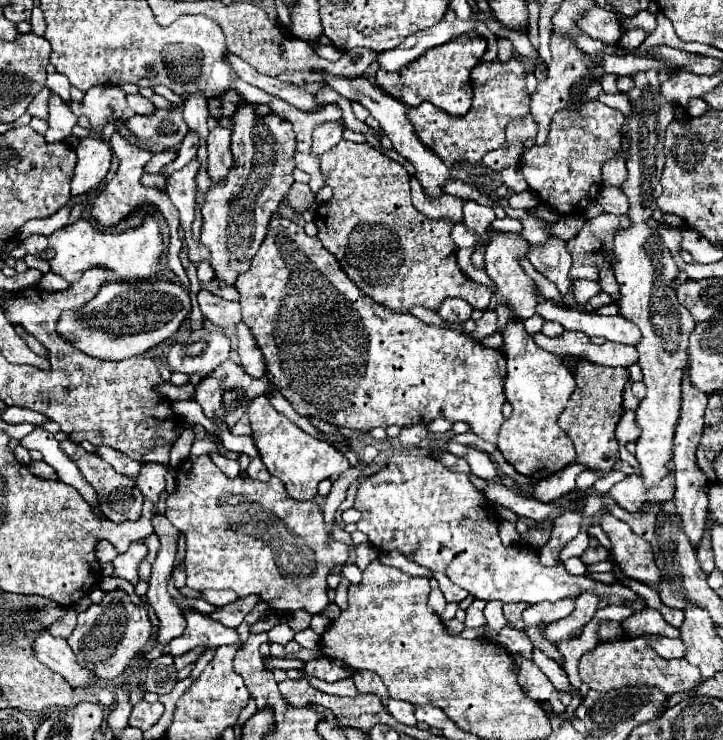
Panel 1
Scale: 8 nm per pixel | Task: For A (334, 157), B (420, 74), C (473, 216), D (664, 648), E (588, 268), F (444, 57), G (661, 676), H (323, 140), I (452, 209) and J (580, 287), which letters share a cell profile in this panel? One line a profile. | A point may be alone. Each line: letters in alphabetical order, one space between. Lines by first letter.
A
B F
C
D
E
G
H
I
J

